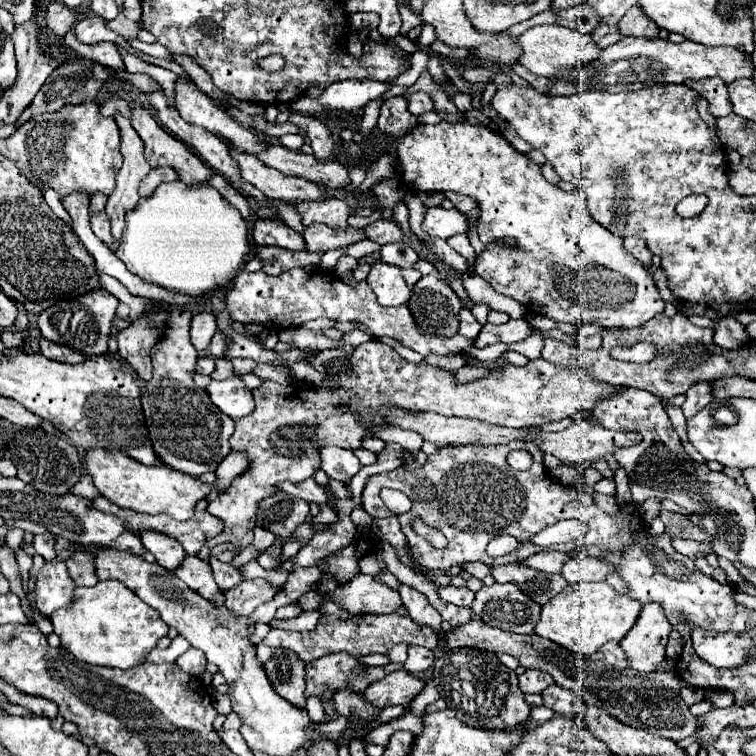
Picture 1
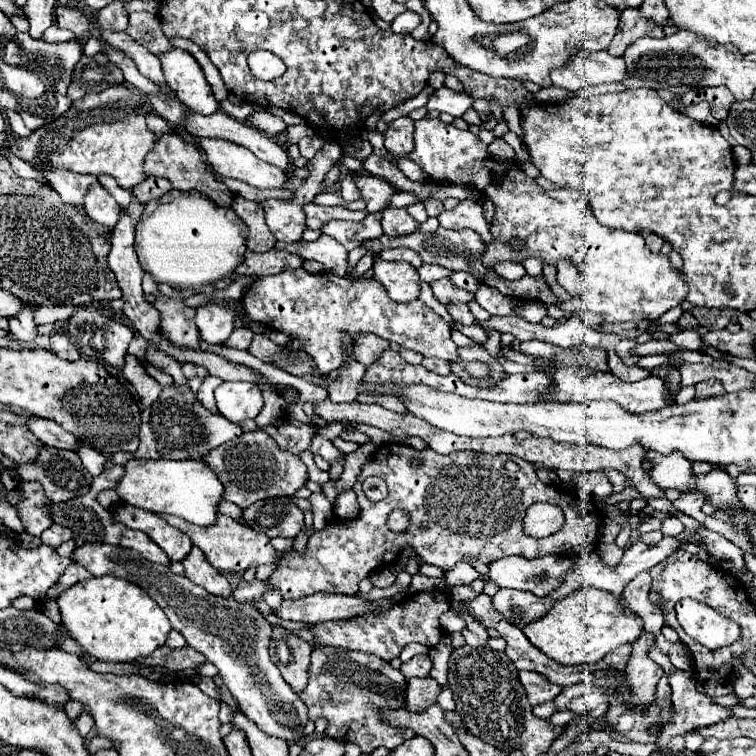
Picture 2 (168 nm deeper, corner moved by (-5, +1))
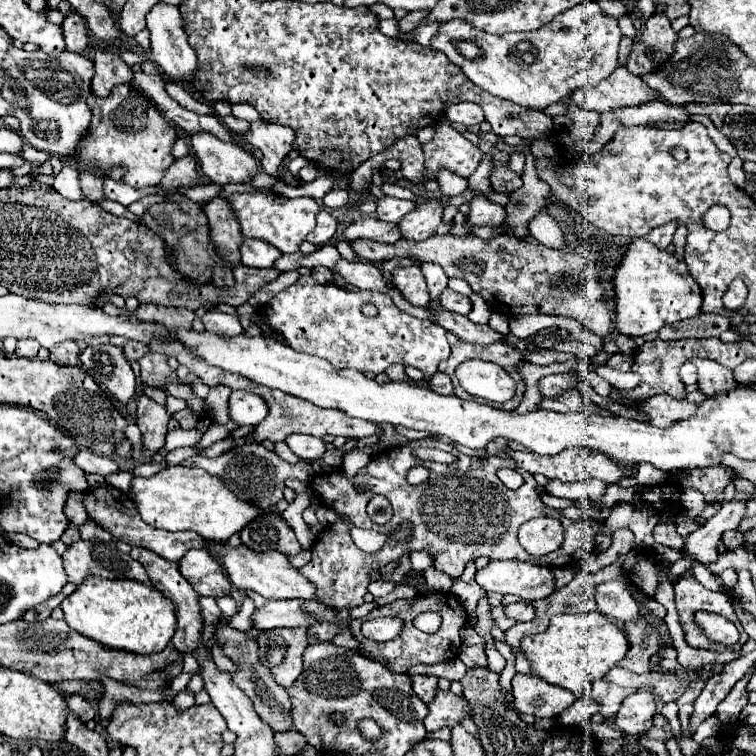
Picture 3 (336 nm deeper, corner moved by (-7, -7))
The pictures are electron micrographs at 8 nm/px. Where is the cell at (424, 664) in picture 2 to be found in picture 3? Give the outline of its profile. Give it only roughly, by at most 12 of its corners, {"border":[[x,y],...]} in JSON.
{"border":[[412,676],[412,688],[424,704],[438,690],[436,676]]}

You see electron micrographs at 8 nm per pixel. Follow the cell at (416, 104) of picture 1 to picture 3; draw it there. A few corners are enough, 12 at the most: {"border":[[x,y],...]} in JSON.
{"border":[[474,102],[452,104],[446,118],[464,126],[484,122],[484,112]]}

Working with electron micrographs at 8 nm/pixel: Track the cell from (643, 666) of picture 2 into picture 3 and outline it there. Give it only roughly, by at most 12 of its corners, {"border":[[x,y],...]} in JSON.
{"border":[[656,696],[624,698],[614,722],[624,734],[652,728]]}

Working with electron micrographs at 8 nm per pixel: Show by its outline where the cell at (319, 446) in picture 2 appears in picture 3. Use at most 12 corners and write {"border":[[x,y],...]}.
{"border":[[290,434],[286,444],[302,460],[322,458],[322,438]]}

